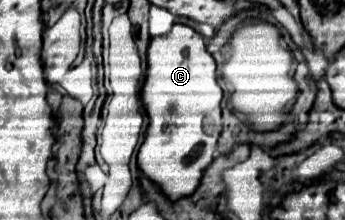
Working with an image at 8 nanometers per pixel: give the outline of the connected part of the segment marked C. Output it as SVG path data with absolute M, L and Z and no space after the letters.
M174 24L168 34L152 38L148 46L146 82L142 88L142 102L150 126L138 152L138 168L170 202L192 196L214 160L218 136L222 132L220 100L222 88L216 78L216 62L198 32L190 26Z

